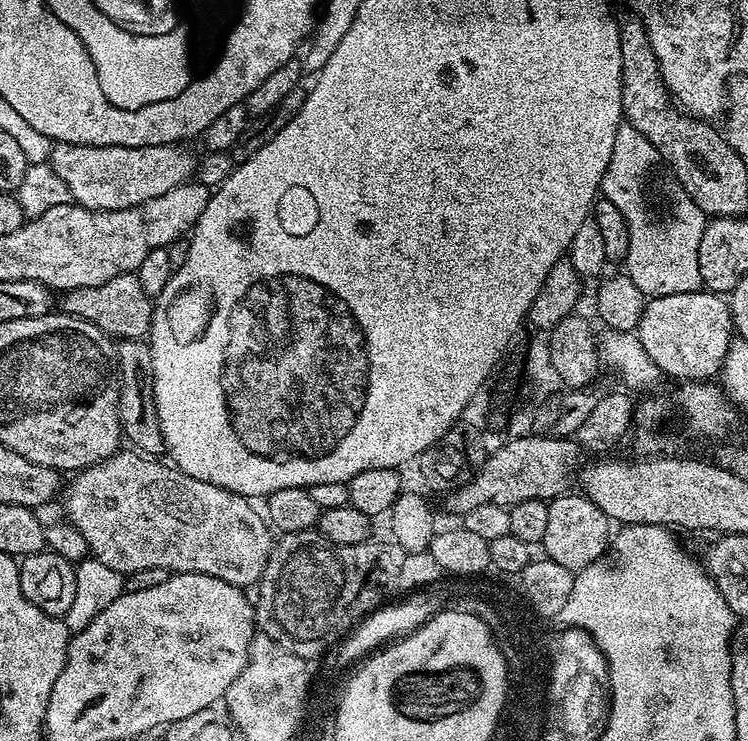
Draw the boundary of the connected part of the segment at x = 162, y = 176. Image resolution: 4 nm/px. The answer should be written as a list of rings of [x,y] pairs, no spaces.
[[[53,143],[50,157],[52,173],[70,190],[72,200],[90,210],[126,210],[139,204],[150,202],[150,198],[158,198],[166,194],[166,190],[174,190],[178,186],[189,183],[198,168],[198,160],[192,157],[191,147],[179,144],[163,144],[162,146],[142,146],[127,148],[126,146],[86,146],[85,144]]]

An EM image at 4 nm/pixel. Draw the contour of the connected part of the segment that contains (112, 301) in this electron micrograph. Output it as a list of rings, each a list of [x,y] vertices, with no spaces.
[[[127,272],[118,278],[110,278],[110,282],[102,282],[102,286],[86,286],[70,288],[59,297],[58,308],[65,316],[77,316],[79,320],[98,326],[108,336],[117,341],[144,340],[152,330],[152,314],[154,300],[144,289],[139,275]]]

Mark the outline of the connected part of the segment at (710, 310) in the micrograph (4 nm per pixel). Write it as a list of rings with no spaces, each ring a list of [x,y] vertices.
[[[707,290],[656,294],[645,303],[635,334],[642,342],[642,350],[654,358],[654,366],[658,366],[665,377],[673,376],[676,382],[708,382],[719,377],[726,354],[732,347],[732,311],[723,295]]]

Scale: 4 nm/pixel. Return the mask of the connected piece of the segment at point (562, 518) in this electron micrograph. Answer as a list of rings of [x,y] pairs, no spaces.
[[[582,494],[572,495],[555,496],[548,501],[550,514],[546,518],[546,534],[542,541],[542,549],[544,548],[543,555],[547,559],[564,566],[572,573],[578,573],[591,569],[592,565],[603,557],[600,555],[609,551],[614,528],[608,516],[602,514],[602,510],[598,510],[594,502],[590,502]]]

